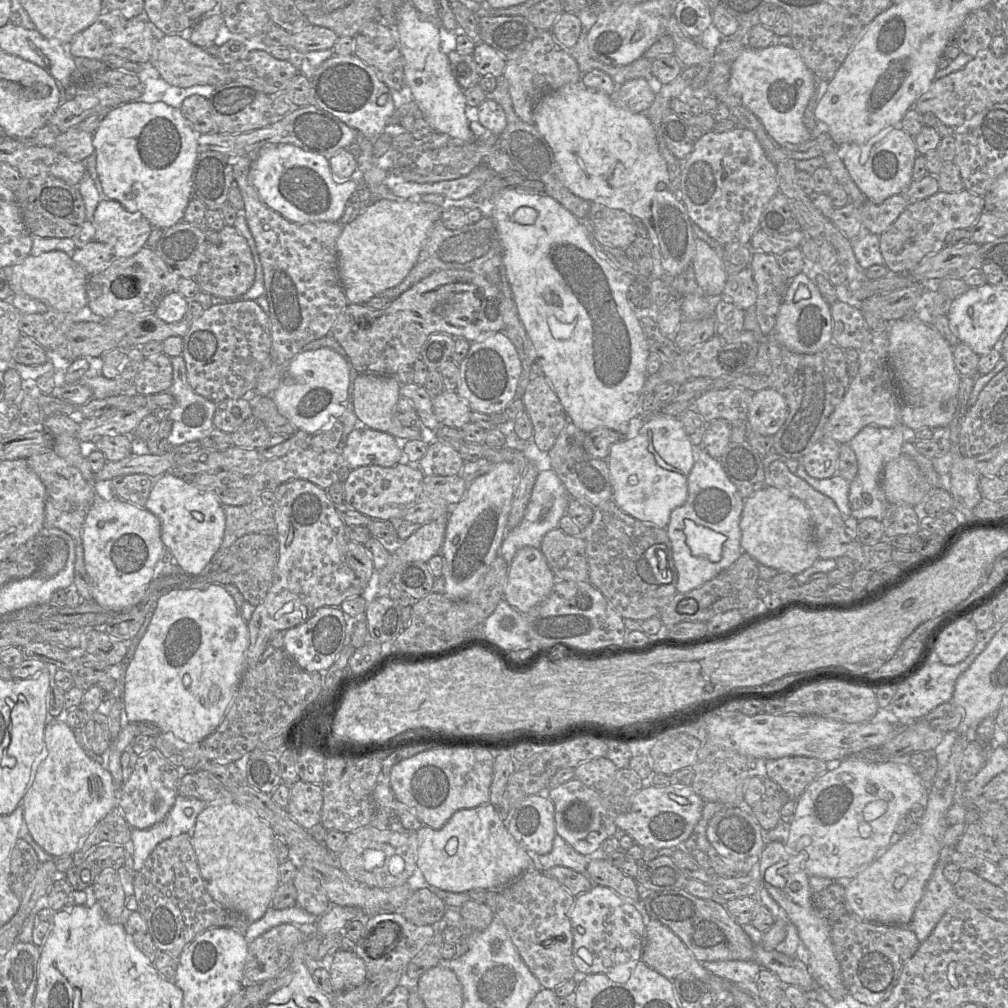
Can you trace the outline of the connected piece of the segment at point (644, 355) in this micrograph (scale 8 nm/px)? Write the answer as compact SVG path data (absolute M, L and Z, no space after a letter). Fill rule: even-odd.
M504 189L496 193L491 202L490 215L497 224L503 250L503 265L517 306L518 315L534 345L543 375L557 394L569 421L585 433L599 428L608 428L626 435L628 426L636 414L639 413L640 402L643 401L643 387L648 376L647 360L650 355L649 345L644 336L640 319L628 301L631 276L616 269L607 260L600 257L584 226L552 197L525 191L524 189Z

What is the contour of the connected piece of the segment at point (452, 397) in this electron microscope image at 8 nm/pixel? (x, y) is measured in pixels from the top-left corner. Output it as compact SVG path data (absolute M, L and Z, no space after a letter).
M443 390L433 398L433 411L441 425L461 429L470 422L472 410L457 391Z

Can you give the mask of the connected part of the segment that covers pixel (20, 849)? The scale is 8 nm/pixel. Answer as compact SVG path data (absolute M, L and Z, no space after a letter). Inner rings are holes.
M23 838L18 839L11 852L9 884L20 900L34 878L39 865L40 863L33 847Z

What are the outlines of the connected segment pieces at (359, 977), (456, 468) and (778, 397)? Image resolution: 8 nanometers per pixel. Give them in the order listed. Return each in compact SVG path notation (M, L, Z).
M352 951L336 952L328 971L334 992L352 989L366 981L365 963Z
M435 439L418 462L424 476L460 475L464 461L460 454L448 443Z
M772 388L753 392L748 405L747 425L759 434L774 436L787 418L784 397Z

